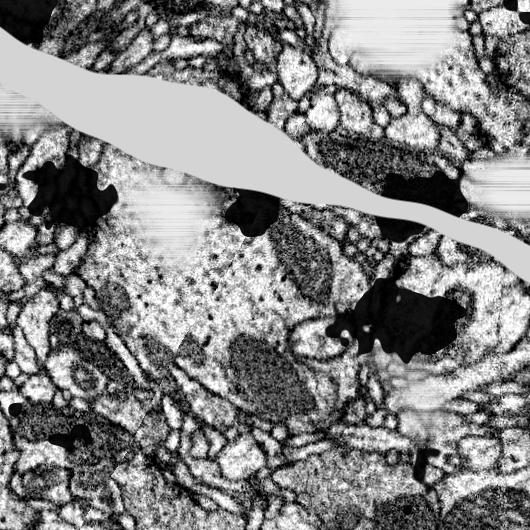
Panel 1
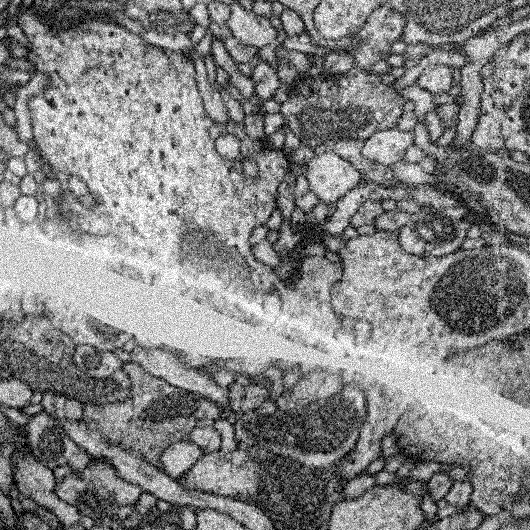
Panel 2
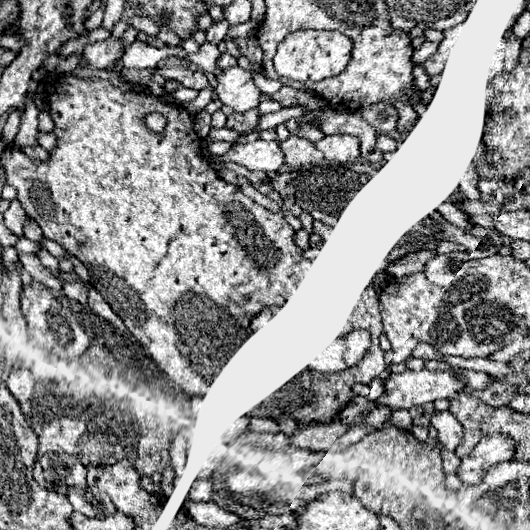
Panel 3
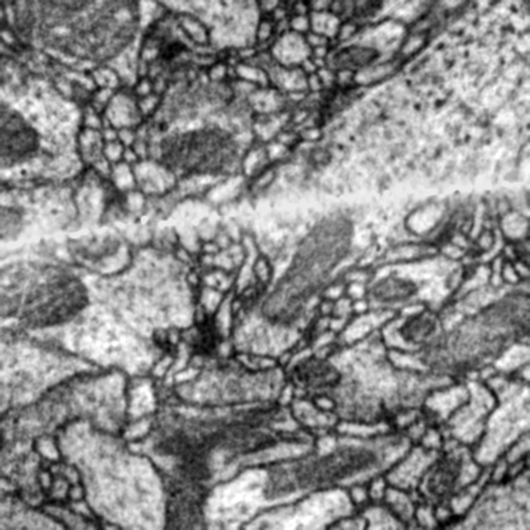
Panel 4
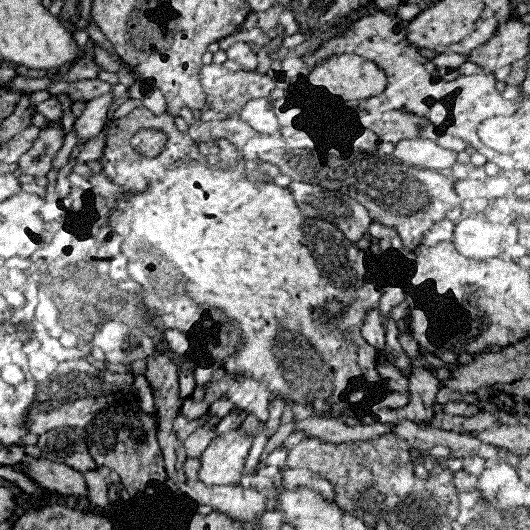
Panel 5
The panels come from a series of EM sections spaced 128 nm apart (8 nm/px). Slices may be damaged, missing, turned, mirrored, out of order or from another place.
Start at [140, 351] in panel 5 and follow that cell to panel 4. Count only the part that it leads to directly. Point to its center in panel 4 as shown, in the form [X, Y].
[430, 281]

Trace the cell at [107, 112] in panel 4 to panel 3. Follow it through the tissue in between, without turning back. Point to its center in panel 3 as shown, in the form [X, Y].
[503, 54]

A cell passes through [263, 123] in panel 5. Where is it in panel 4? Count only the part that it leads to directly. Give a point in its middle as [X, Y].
[291, 49]

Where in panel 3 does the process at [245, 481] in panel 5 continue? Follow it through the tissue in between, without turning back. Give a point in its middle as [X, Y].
[340, 521]

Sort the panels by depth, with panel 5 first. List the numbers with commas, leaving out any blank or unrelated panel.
5, 1, 3, 2, 4

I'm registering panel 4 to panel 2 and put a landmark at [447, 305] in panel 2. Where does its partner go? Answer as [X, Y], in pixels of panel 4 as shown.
[73, 311]

